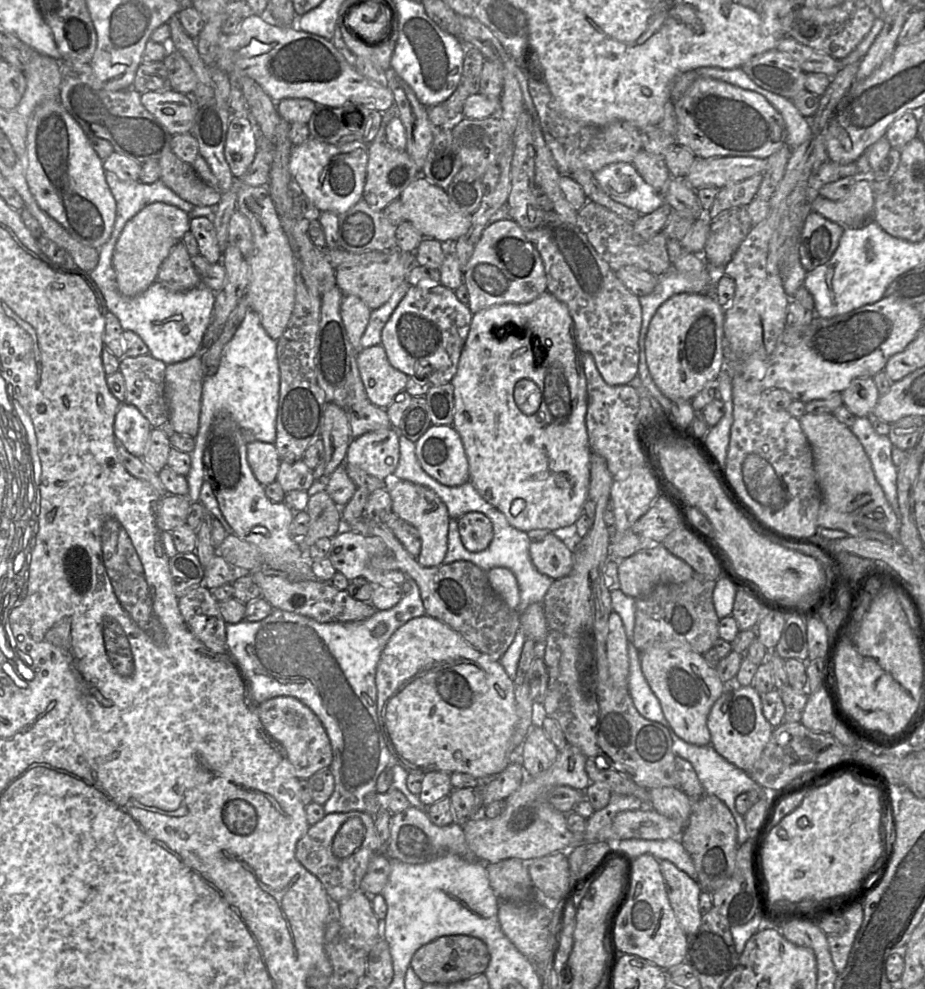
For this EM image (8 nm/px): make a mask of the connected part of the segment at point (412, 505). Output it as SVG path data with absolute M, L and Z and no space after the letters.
M390 480L388 493L392 500L392 512L419 532L421 551L417 562L423 567L440 566L448 549L450 517L446 505L432 489L408 481Z

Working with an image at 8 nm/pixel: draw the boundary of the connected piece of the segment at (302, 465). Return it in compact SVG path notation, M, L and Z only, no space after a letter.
M303 459L294 462L280 461L276 481L285 493L295 490L312 492L316 488L313 470Z

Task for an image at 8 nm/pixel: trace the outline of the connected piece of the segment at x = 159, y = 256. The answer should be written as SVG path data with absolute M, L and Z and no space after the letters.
M155 202L145 206L125 224L116 242L112 264L119 291L135 297L146 291L155 281L162 262L173 247L189 231L190 215L176 206Z

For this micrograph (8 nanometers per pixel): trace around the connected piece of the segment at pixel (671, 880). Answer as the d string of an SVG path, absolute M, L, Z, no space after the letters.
M668 860L659 861L659 866L677 921L686 935L694 934L702 917L699 912L699 884Z

